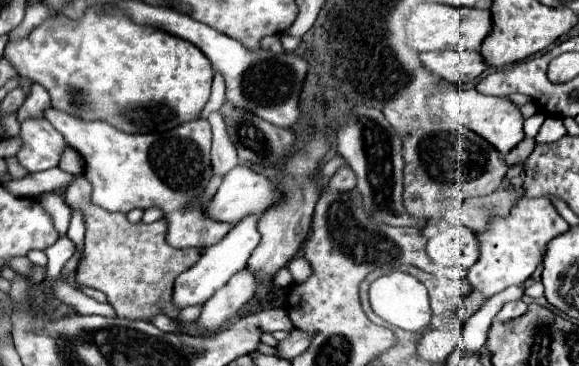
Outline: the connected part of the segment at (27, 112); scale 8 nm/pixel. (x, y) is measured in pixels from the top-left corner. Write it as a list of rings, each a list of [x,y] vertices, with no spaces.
[[[31,84],[31,92],[27,96],[27,100],[23,102],[23,106],[17,110],[17,118],[19,122],[27,120],[27,118],[43,118],[43,112],[51,108],[51,100],[49,100],[49,92],[43,86]]]

